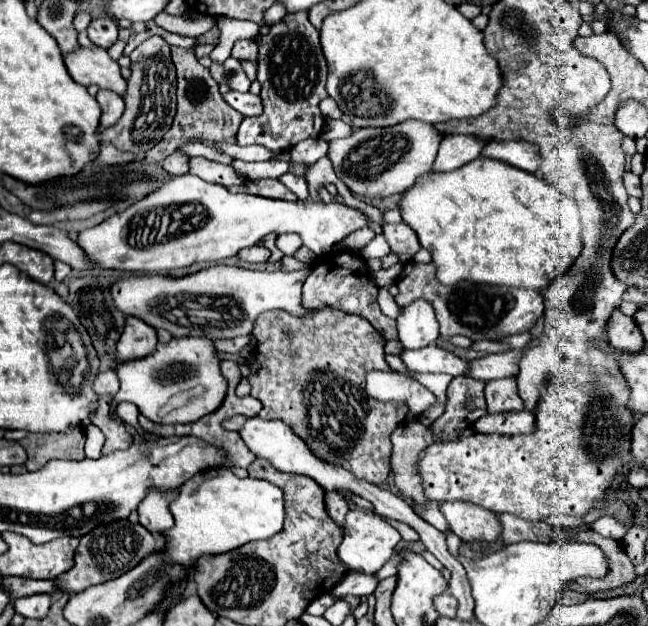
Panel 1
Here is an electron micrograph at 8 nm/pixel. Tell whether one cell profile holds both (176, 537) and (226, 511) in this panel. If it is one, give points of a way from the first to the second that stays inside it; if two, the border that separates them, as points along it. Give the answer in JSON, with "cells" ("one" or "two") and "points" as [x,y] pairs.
{"cells":"one","points":[[199,519]]}

